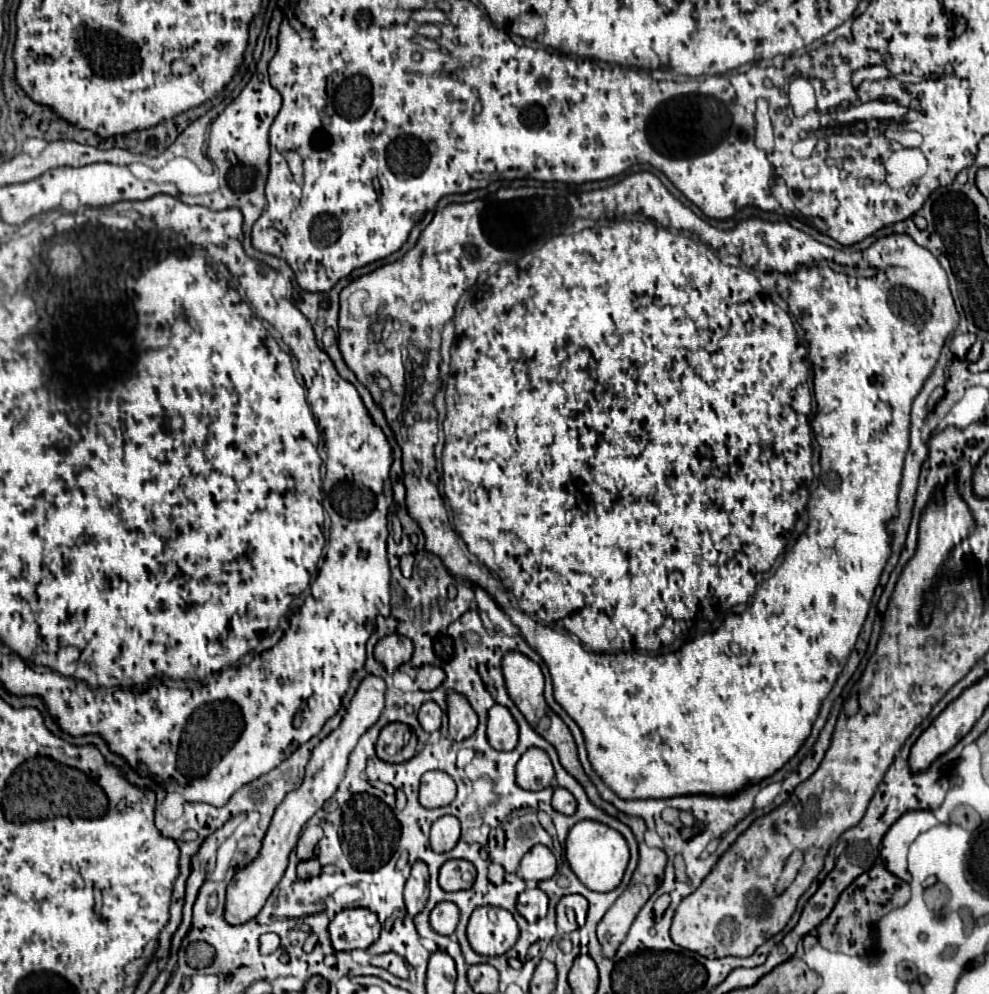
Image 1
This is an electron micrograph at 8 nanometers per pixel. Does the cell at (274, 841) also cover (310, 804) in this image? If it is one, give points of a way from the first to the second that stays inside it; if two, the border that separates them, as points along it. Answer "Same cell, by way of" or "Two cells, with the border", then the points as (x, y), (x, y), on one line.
Same cell, by way of (289, 819)

